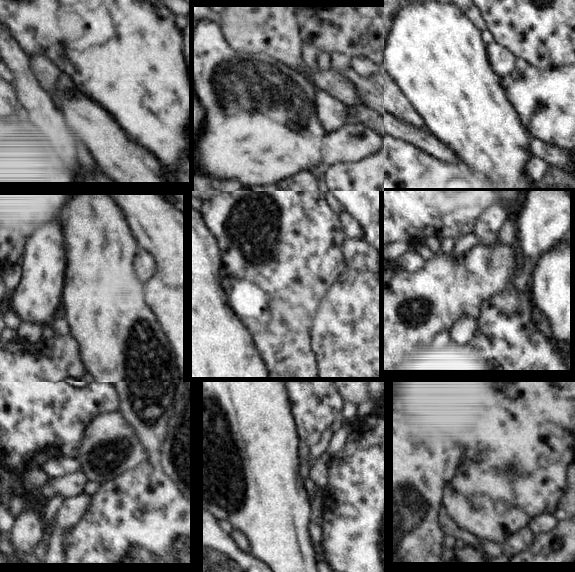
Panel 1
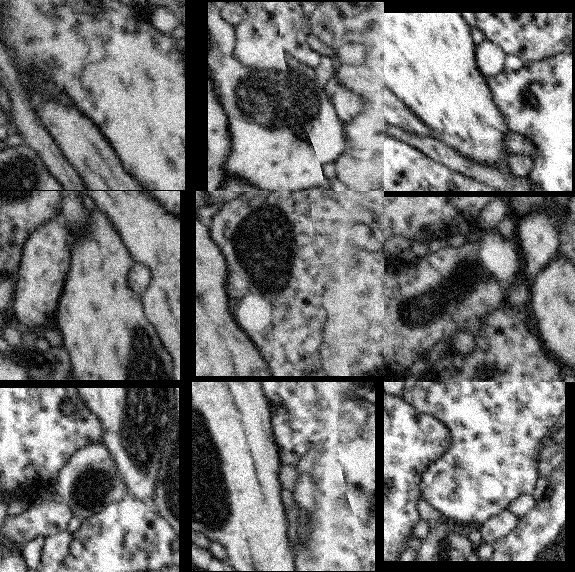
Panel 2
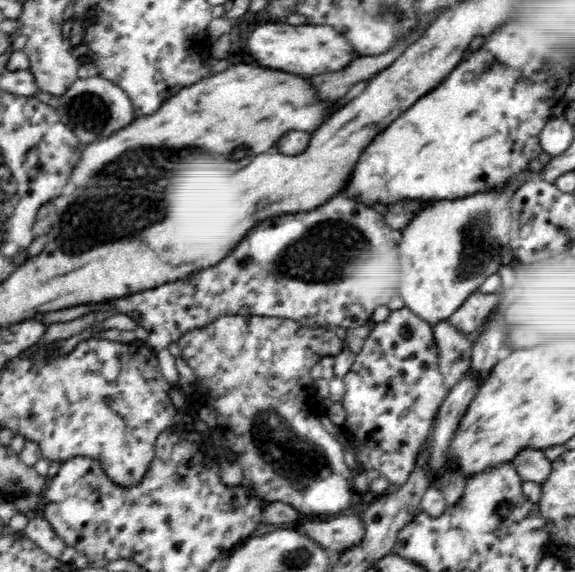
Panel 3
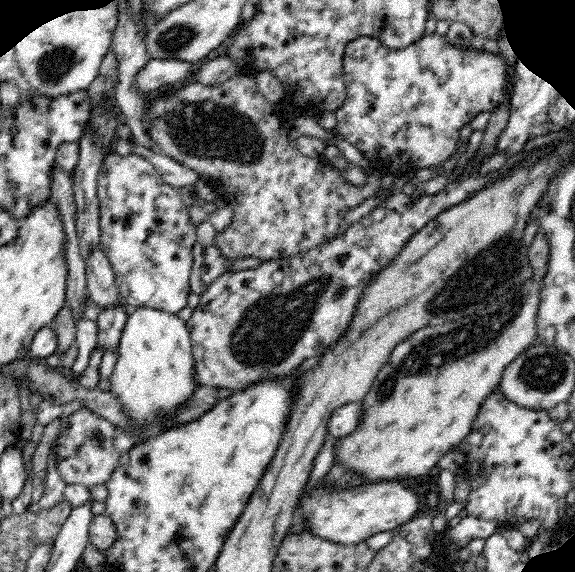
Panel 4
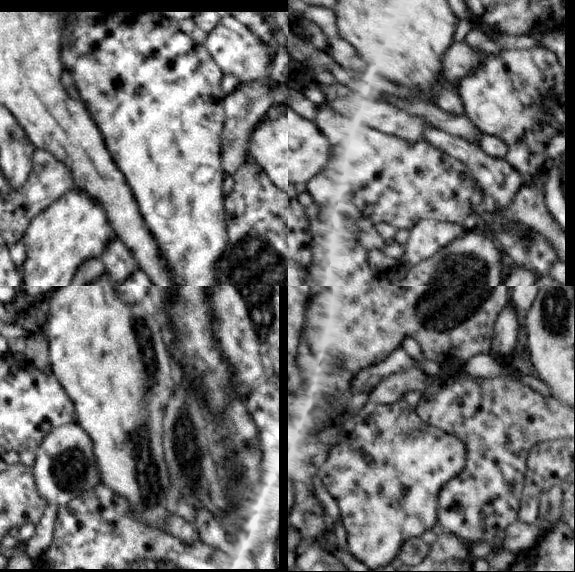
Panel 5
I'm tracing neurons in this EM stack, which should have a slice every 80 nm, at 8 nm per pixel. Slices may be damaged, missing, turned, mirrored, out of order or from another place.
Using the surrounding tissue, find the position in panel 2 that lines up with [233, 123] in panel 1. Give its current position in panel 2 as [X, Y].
[249, 134]

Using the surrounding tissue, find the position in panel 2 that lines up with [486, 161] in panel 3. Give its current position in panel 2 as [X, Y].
[180, 91]

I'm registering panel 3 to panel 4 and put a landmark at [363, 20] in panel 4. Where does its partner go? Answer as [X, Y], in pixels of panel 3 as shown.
[112, 500]

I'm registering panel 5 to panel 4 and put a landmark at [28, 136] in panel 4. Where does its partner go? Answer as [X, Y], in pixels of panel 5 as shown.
[538, 127]

